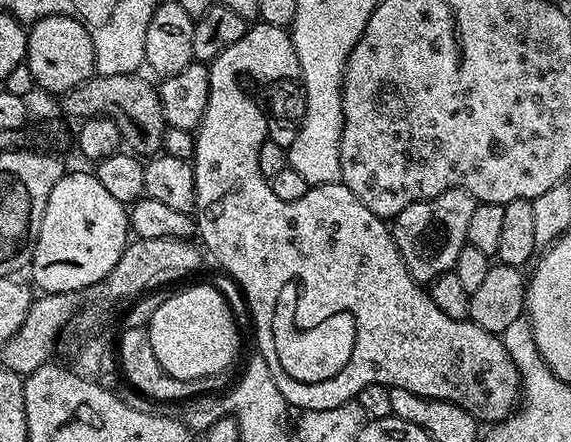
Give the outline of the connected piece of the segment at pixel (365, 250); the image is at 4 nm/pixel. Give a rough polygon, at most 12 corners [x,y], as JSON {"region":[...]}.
{"region":[[254,22],[208,64],[196,232],[291,409],[399,387],[493,426],[501,335],[448,318],[344,183],[280,202]]}

